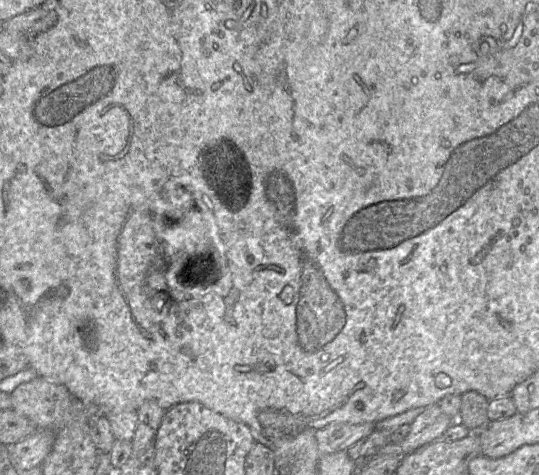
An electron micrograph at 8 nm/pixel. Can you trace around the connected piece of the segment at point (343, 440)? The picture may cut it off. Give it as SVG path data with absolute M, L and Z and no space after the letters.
M331 423L316 431L315 437L320 455L345 451L359 440L375 431L375 423Z

